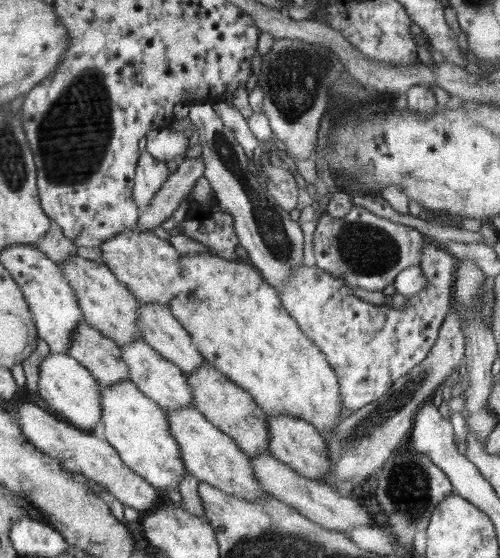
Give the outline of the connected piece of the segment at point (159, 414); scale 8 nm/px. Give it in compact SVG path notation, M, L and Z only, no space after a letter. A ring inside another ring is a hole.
M131 380L112 383L110 387L102 386L100 392L103 393L104 409L99 431L101 436L119 453L123 463L131 471L143 476L148 483L166 491L178 488L188 469L179 443L172 436L166 411L159 408L144 392L139 391Z

